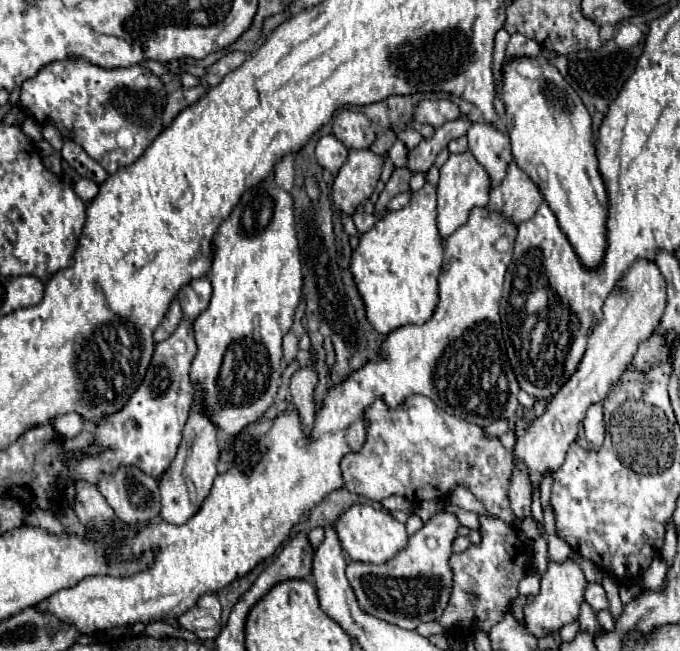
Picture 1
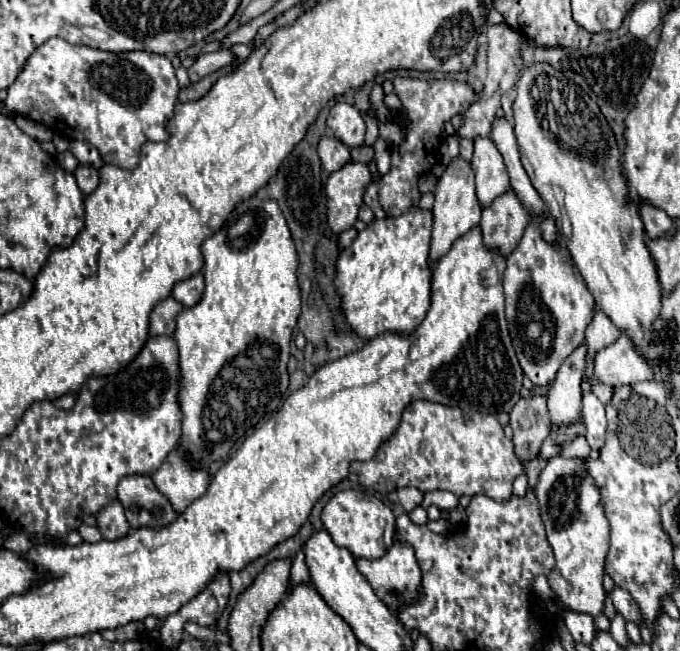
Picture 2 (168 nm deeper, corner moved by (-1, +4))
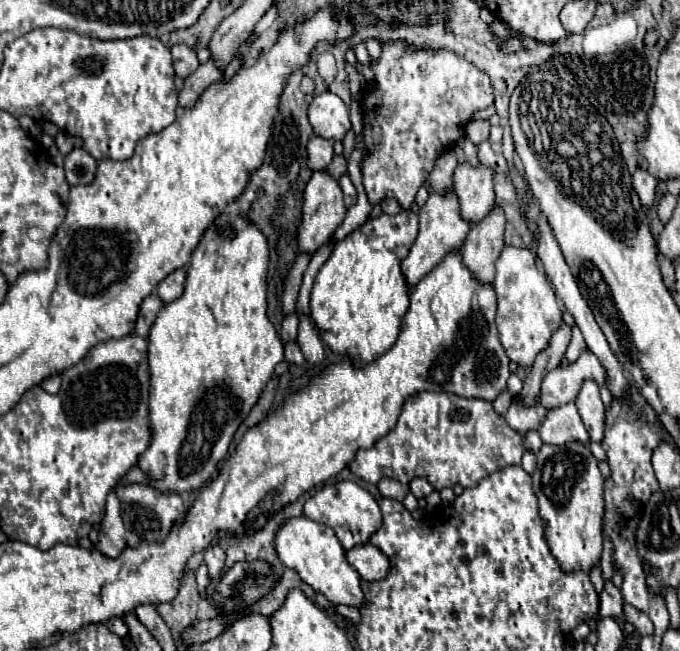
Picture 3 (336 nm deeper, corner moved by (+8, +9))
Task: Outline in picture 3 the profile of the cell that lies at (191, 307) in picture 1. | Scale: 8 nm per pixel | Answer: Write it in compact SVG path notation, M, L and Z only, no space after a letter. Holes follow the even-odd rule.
M179 269L179 271L173 271L171 275L167 275L159 287L157 287L157 293L159 297L165 301L165 303L171 303L175 299L181 297L181 291L185 289L185 271Z

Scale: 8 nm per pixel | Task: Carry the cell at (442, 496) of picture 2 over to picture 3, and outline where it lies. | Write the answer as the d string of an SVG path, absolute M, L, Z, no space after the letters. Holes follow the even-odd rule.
M413 479L413 481L409 483L409 487L411 487L411 493L413 493L417 499L427 497L429 493L433 493L433 487L429 485L427 479Z

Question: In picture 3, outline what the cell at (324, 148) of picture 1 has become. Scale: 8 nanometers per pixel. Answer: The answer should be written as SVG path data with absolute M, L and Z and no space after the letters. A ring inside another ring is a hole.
M313 135L307 143L307 153L309 153L309 167L313 171L323 171L333 159L333 141L323 139L319 135Z

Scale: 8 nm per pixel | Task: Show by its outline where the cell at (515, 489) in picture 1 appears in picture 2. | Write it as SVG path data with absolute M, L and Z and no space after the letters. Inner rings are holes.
M546 394L520 398L510 410L510 426L514 430L514 448L518 458L528 462L538 456L542 442L550 434Z

